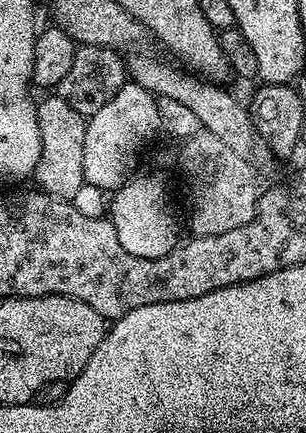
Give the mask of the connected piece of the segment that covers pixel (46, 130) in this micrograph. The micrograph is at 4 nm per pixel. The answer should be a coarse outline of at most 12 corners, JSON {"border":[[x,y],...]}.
{"border":[[58,96],[36,105],[38,189],[71,200],[84,186],[87,118]]}

